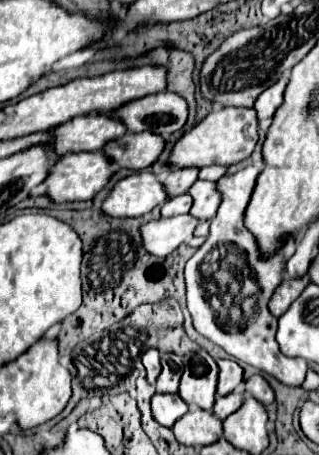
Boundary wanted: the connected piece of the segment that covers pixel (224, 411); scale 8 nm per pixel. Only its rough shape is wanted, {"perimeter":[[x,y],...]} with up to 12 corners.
{"perimeter":[[243,393],[217,397],[213,413],[227,419],[243,405]]}

